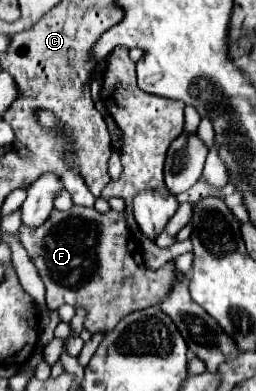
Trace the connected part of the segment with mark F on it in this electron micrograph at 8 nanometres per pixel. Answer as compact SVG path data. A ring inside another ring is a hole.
M73 206L67 212L53 210L45 224L37 228L21 226L17 232L23 248L35 264L47 288L47 306L51 310L59 304L85 306L85 328L95 332L109 332L117 322L141 308L155 306L169 290L173 280L173 264L151 270L143 264L141 252L135 248L133 236L127 228L125 214L101 214L95 208Z

